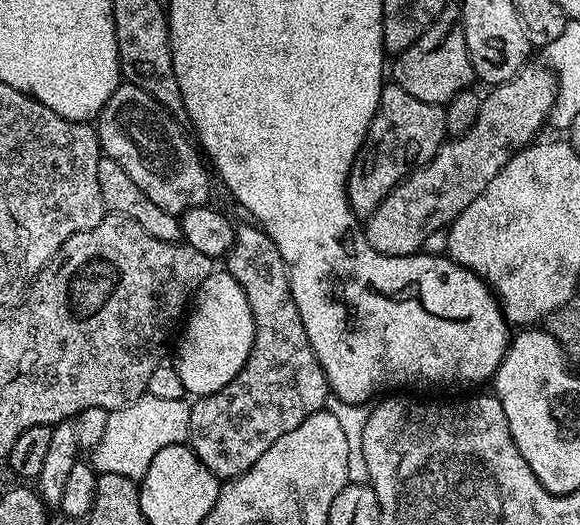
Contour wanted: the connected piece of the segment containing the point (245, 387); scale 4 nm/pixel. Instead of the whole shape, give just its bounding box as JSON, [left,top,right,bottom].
[188,224,328,479]

